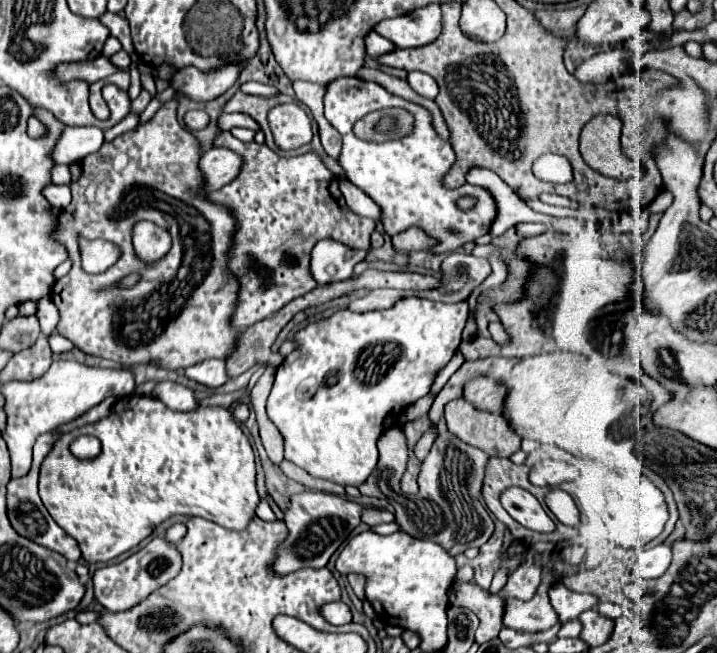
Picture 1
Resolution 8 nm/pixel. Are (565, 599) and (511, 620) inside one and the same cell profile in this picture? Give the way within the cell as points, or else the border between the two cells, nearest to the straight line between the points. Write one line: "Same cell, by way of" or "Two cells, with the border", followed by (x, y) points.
Two cells, with the border (554, 583), (548, 589), (548, 599), (551, 603), (551, 606), (553, 607), (553, 610), (555, 610), (556, 615), (558, 616), (558, 623)

